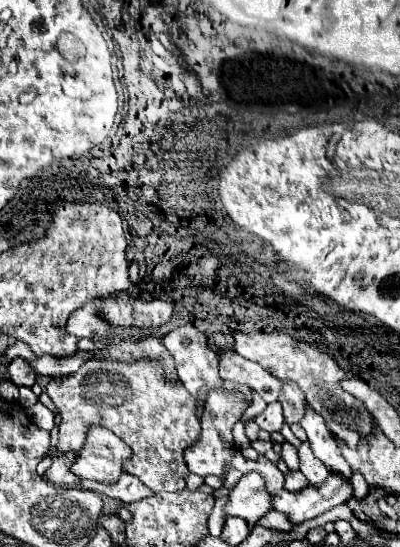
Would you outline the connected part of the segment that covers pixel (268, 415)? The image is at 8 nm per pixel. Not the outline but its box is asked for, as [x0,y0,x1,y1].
[255,403,283,433]

